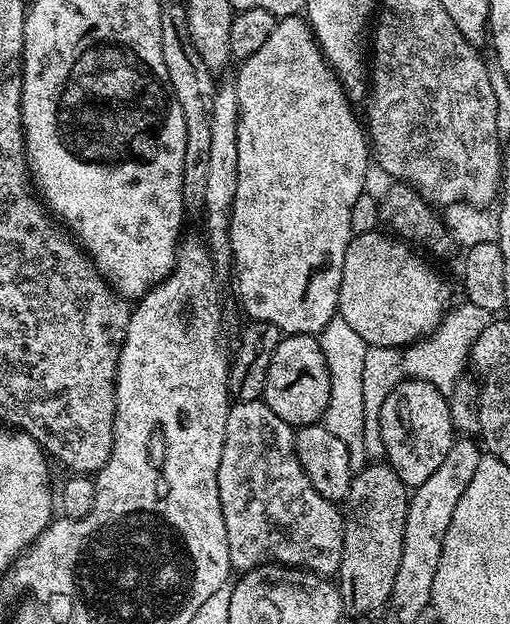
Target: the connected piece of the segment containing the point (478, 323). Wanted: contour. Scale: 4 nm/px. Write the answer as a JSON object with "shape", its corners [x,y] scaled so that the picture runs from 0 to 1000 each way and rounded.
{"shape":[[[916,482],[888,490],[863,514],[863,522],[831,538],[822,550],[804,550],[798,556],[722,556],[716,566],[716,583],[710,599],[712,660],[716,663],[716,688],[710,704],[716,707],[716,726],[729,739],[755,734],[753,708],[745,699],[745,663],[757,636],[769,625],[798,607],[831,607],[851,617],[869,633],[880,635],[890,617],[912,596],[914,583],[925,567],[929,546],[967,514],[967,500],[943,495],[937,489]]]}

